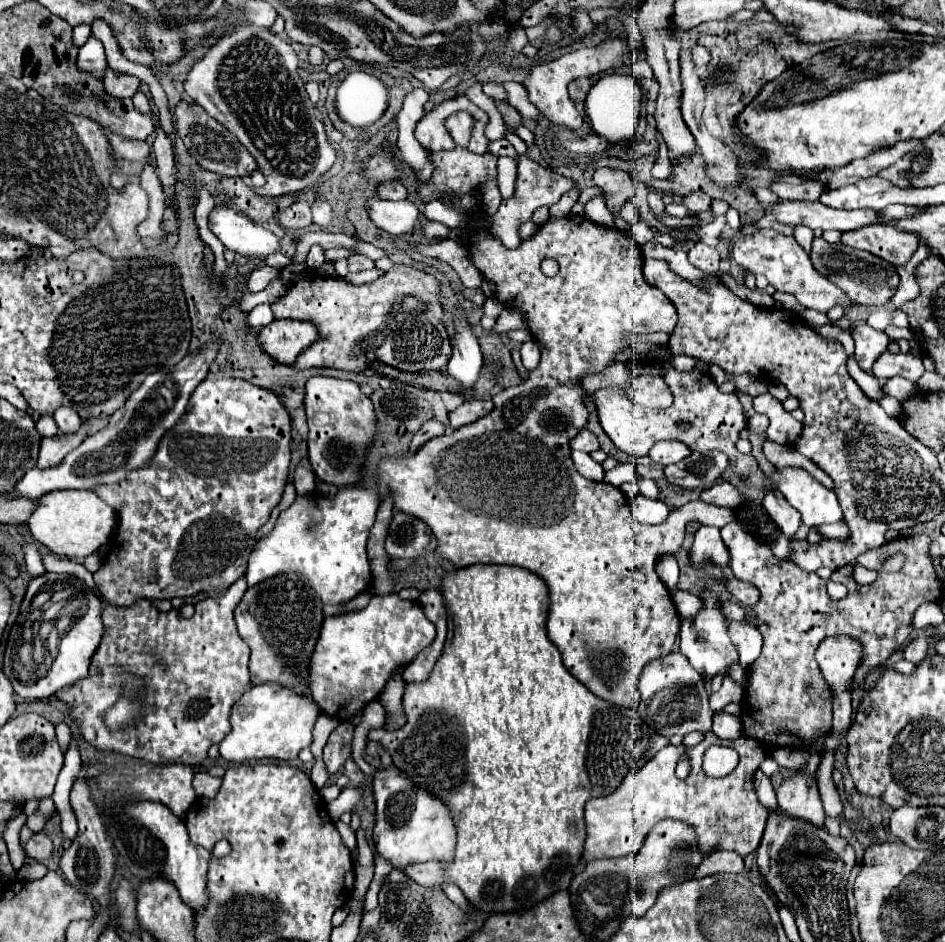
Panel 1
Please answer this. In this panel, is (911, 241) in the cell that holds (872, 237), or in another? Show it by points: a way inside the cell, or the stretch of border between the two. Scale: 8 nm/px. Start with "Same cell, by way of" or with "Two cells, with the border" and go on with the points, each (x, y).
Same cell, by way of (873, 240)

